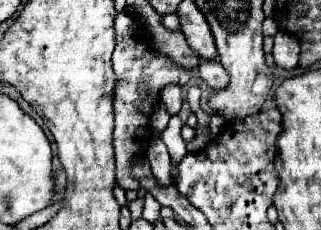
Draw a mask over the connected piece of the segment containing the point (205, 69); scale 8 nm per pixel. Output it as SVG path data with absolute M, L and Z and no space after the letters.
M200 60L198 72L200 72L200 78L212 90L222 90L224 86L228 86L228 72L222 68L218 60Z

